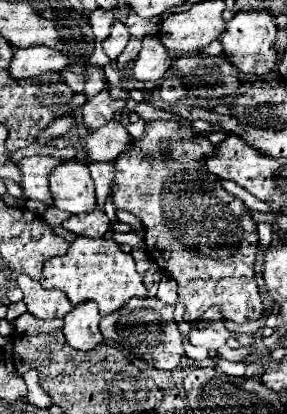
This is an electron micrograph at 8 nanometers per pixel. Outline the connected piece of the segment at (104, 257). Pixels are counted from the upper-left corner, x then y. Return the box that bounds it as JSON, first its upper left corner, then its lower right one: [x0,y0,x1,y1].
[41,237,147,315]

